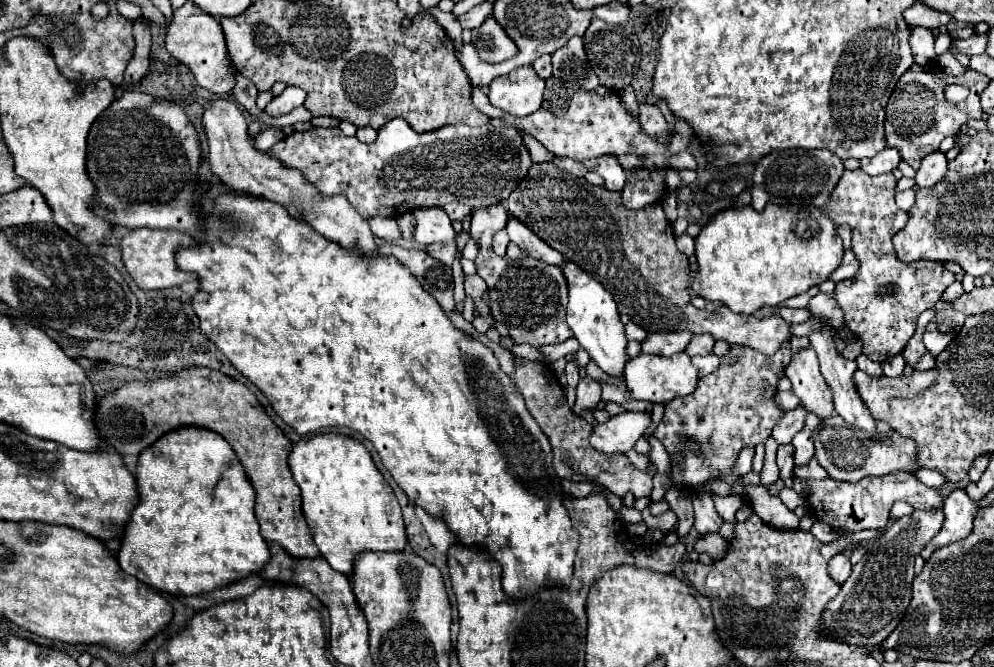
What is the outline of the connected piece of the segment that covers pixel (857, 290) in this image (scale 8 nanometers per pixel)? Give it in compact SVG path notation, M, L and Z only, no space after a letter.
M846 169L832 191L832 197L822 207L836 225L846 223L852 229L852 251L860 269L852 279L836 283L834 297L844 309L846 325L864 341L864 353L876 363L902 353L916 329L918 315L934 307L942 293L956 281L954 273L944 269L938 261L902 263L896 257L892 235L908 221L908 213L898 209L894 195L896 177L892 173L868 177L862 169Z

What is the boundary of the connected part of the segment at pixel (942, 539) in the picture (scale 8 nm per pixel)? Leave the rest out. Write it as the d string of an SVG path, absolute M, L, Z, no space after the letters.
M954 487L944 501L944 525L940 533L922 549L922 557L928 559L940 545L948 545L970 535L978 509L978 501L972 501L962 487Z

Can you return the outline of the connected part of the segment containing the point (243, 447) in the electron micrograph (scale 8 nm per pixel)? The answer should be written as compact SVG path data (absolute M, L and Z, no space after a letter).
M194 367L174 377L148 383L132 381L112 395L98 399L96 425L100 433L104 433L108 447L120 455L140 455L142 449L154 445L162 435L180 427L202 427L222 435L236 451L256 489L256 515L260 519L262 537L268 543L280 545L292 559L322 557L312 541L308 523L304 523L300 487L288 469L292 441L274 425L246 385L204 367Z

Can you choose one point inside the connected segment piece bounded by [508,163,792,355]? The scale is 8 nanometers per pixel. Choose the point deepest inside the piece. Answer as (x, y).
(633, 254)

